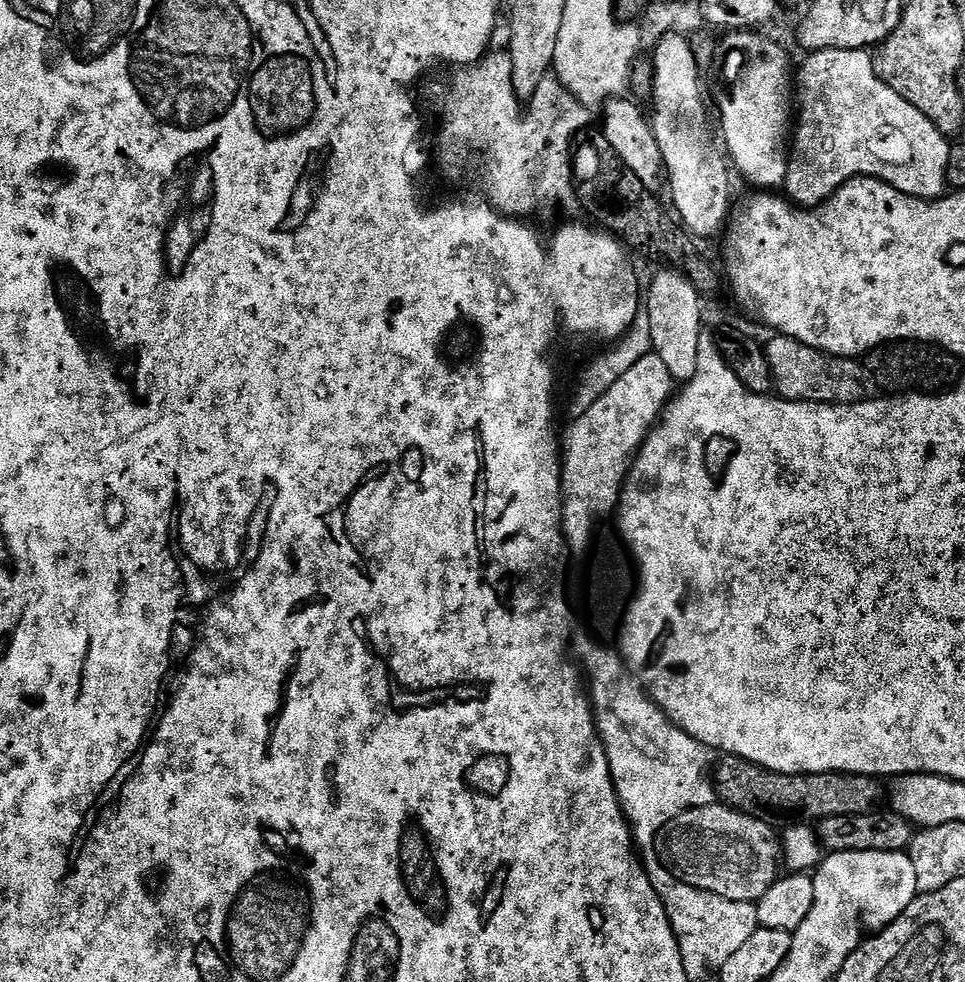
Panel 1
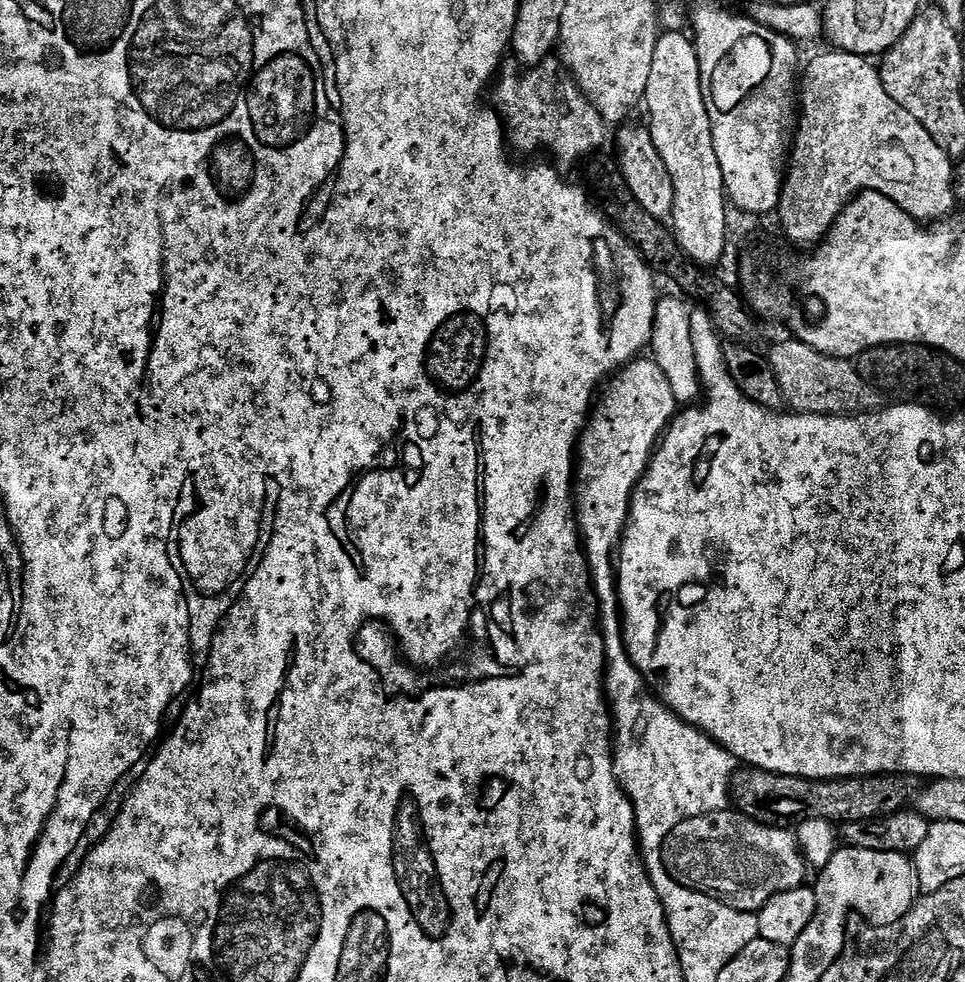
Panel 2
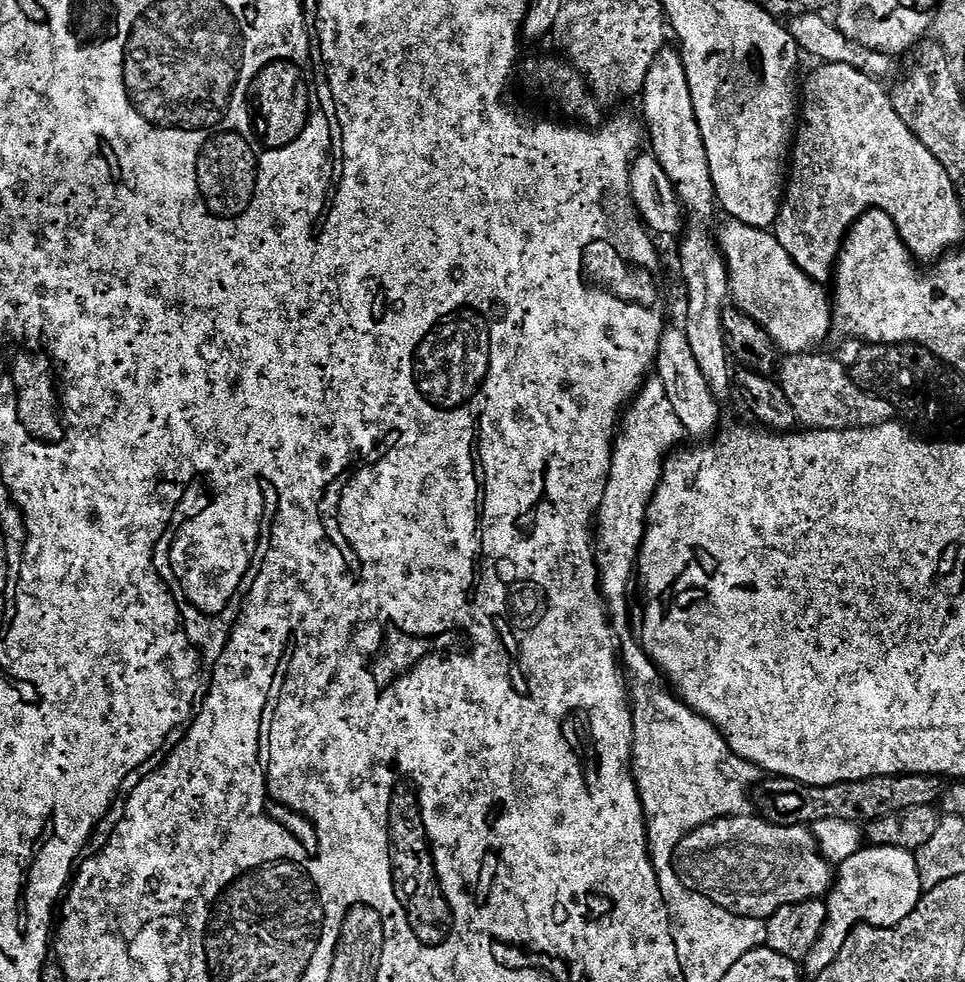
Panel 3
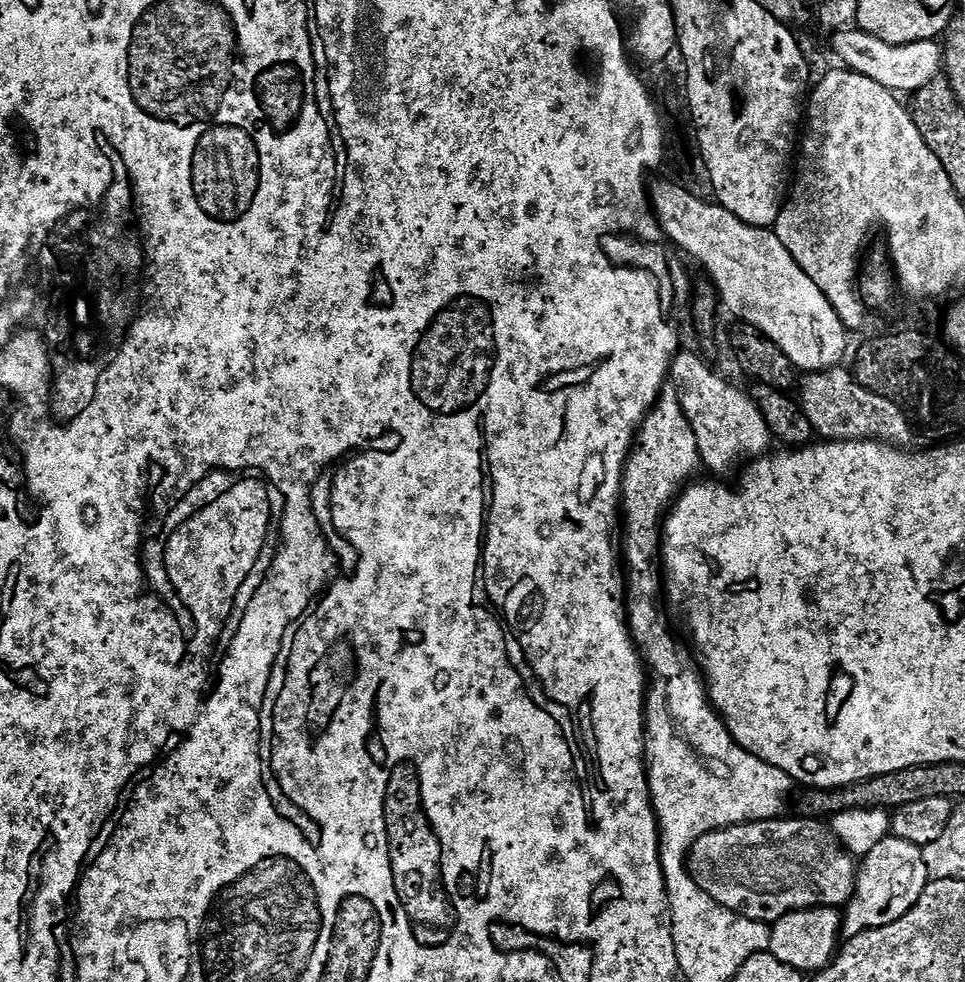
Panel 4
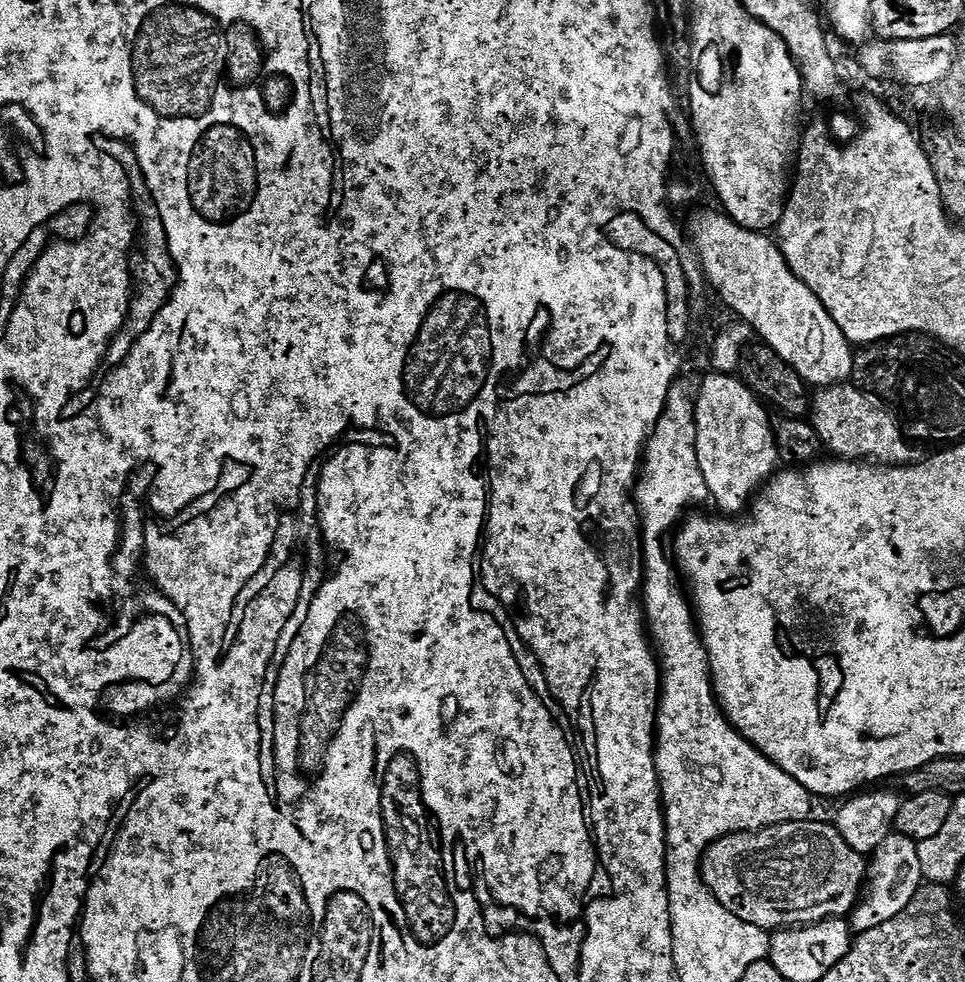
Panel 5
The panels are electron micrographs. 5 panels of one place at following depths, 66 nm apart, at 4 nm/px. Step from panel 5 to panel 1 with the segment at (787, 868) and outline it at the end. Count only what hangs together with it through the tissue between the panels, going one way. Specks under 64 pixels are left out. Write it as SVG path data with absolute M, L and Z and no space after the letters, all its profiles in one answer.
M719 802L709 808L683 812L674 822L672 849L666 852L666 860L672 863L671 871L682 884L707 892L713 898L730 900L737 906L744 906L747 900L758 902L775 886L782 872L782 844L771 823L755 820Z

